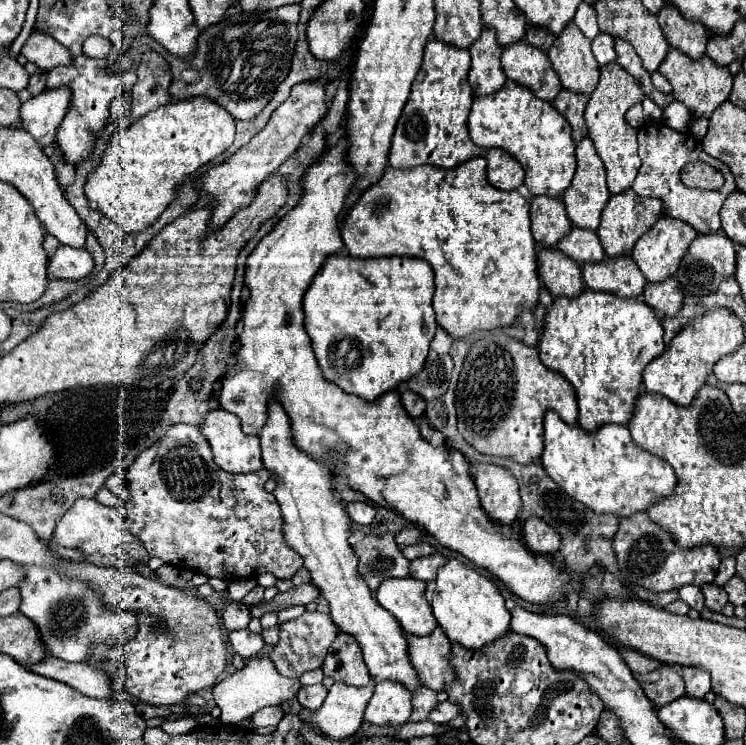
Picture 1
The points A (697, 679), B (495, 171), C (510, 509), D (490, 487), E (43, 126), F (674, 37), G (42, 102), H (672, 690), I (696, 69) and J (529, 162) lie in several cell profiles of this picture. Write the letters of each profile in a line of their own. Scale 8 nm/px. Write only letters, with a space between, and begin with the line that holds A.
A
B
C D
E G
F
H
I
J

